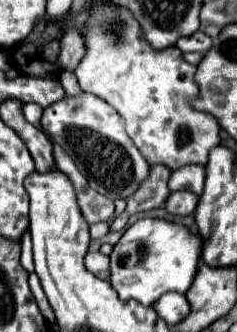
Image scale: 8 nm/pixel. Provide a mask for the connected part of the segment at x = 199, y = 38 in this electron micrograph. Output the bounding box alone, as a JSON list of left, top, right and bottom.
[177,31,213,53]

